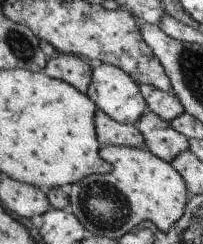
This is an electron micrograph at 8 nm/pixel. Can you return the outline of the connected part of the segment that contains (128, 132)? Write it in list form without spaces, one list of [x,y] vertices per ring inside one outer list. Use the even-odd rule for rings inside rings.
[[[98,109],[95,114],[95,128],[100,146],[124,145],[146,149],[147,144],[140,129],[134,125],[119,123]]]

